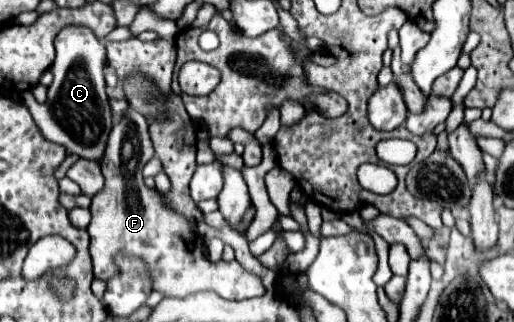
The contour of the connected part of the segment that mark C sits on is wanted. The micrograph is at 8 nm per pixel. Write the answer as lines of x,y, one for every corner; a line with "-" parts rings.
69,26
63,28
55,38
55,50
57,50
57,58
49,68
53,74
53,86
49,86
47,102
37,104
37,100
33,98
27,100
25,92
19,94
19,100
29,108
45,140
65,146
69,152
77,154
79,158
101,162
101,158
105,156
107,136
113,126
109,100
105,94
105,78
103,78
105,60
107,60
105,46
95,38
95,34
89,28

